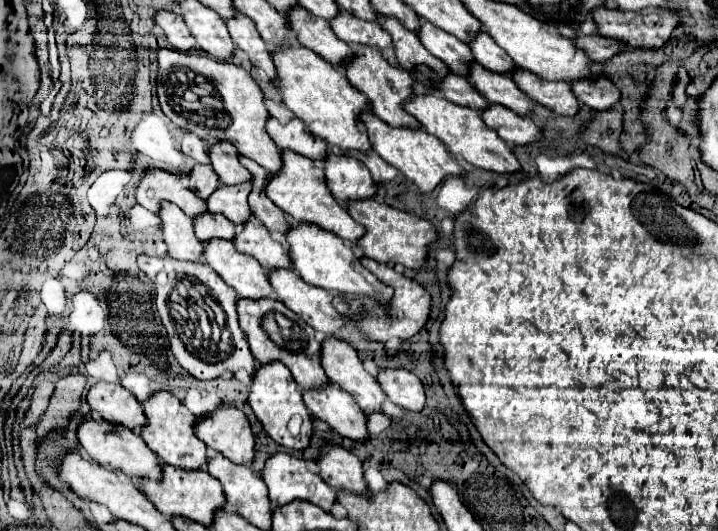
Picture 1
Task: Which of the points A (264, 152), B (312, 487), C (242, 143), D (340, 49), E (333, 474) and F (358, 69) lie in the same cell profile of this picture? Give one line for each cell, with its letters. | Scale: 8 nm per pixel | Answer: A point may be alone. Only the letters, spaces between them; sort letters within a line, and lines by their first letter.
A C
B
D
E
F

